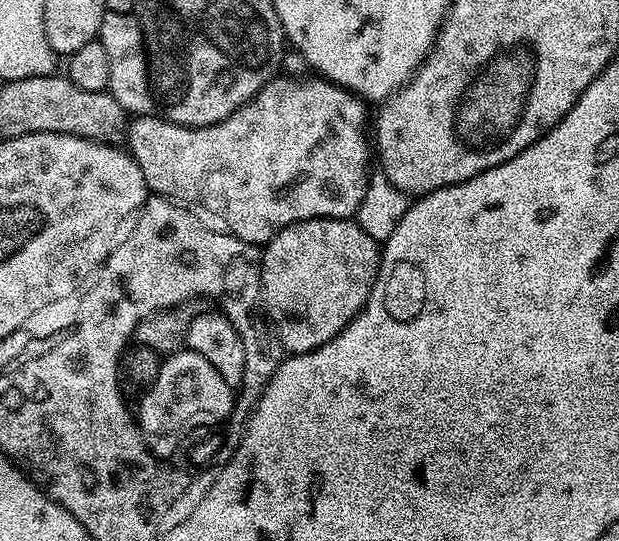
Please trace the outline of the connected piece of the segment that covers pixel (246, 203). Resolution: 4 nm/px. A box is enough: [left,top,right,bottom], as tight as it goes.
[125,76,373,244]

